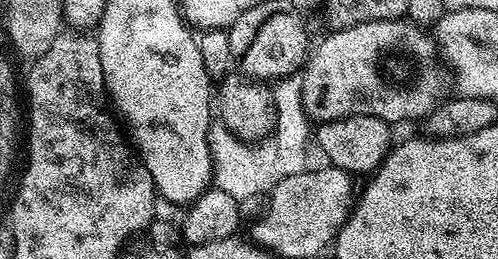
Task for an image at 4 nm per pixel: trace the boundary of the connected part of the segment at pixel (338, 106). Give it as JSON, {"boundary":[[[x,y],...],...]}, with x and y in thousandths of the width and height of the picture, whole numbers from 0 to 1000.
{"boundary":[[[805,69],[741,81],[701,112],[665,120],[659,151],[645,154],[641,185],[622,201],[604,274],[604,390],[618,463],[643,479],[667,475],[671,459],[691,459],[703,444],[747,444],[775,475],[799,483],[815,459],[841,467],[859,444],[886,382],[886,251],[865,251],[857,320],[837,320],[821,359],[809,344],[769,344],[769,320],[753,282],[753,228],[761,197],[781,174],[801,174],[825,112],[839,104],[835,89]]]}

